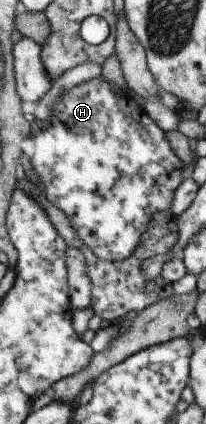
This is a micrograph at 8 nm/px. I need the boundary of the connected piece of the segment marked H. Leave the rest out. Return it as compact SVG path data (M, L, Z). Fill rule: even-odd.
M101 75L96 78L84 81L73 86L68 91L63 91L63 94L56 98L55 103L51 106L51 116L43 121L44 127L33 139L33 155L29 157L30 165L39 180L39 187L43 189L42 196L49 202L57 211L61 211L69 225L75 229L75 237L81 239L81 243L91 251L92 257L97 257L101 261L119 261L129 257L133 253L133 248L139 243L139 237L147 231L147 223L151 221L153 213L157 211L171 211L171 203L173 203L173 194L175 189L179 187L181 181L181 171L183 163L176 157L167 139L165 132L159 129L155 122L145 113L145 110L135 103L130 92L116 91L108 82L104 81Z

